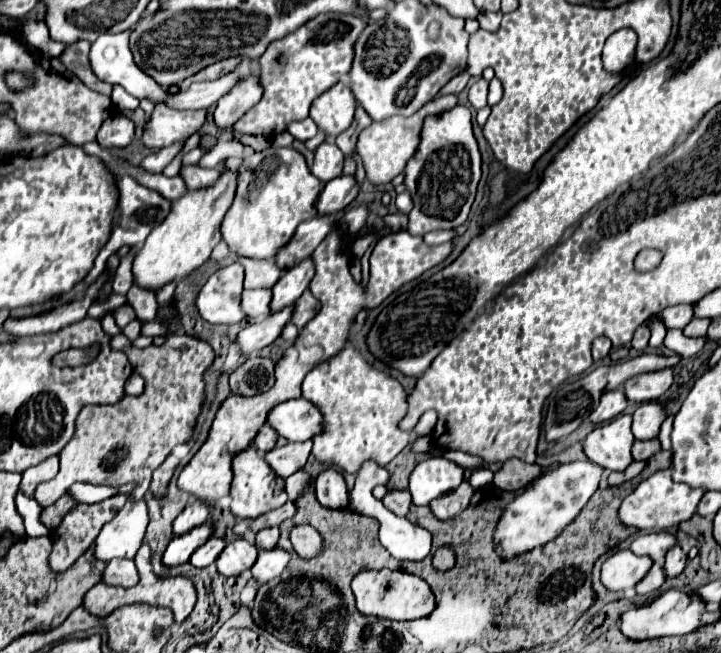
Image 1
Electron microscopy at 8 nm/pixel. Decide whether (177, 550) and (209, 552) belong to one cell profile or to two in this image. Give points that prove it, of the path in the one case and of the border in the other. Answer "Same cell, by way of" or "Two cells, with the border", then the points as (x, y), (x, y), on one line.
Two cells, with the border (190, 562), (193, 552), (203, 546), (214, 535)

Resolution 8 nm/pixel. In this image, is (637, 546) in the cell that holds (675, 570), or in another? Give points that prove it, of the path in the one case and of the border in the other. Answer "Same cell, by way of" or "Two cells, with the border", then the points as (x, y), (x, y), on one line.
Two cells, with the border (662, 565), (664, 563), (665, 556), (669, 551), (669, 548), (672, 548), (673, 546), (679, 544)

